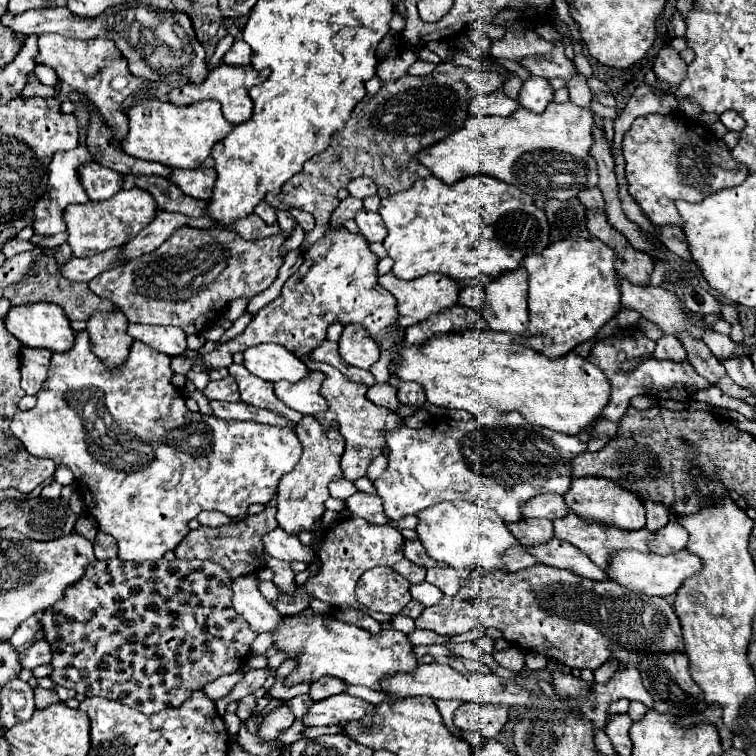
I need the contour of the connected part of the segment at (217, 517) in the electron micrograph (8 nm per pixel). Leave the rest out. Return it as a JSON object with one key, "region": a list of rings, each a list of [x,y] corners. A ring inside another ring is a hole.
{"region":[[[200,512],[196,520],[198,520],[202,526],[210,526],[210,528],[218,528],[218,526],[222,526],[222,524],[232,522],[226,514],[220,514],[220,512]]]}

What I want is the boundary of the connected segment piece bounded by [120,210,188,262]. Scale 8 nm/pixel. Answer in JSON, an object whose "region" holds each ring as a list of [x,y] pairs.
{"region":[[[160,210],[156,214],[156,218],[136,238],[132,238],[130,242],[126,242],[122,246],[122,256],[120,258],[124,258],[124,262],[128,262],[128,260],[134,260],[142,254],[148,254],[148,252],[156,250],[162,242],[168,240],[168,236],[176,230],[176,226],[178,228],[186,226],[186,222],[188,222],[188,216],[184,216],[184,214]]]}

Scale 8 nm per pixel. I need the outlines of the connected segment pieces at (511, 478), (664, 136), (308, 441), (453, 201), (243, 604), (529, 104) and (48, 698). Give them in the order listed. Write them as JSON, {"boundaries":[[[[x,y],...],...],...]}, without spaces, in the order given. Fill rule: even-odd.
{"boundaries":[[[[488,408],[480,418],[470,418],[470,420],[450,420],[450,418],[442,418],[442,420],[434,420],[432,424],[424,426],[424,428],[396,428],[396,430],[390,430],[386,434],[386,446],[390,448],[390,454],[388,454],[388,466],[386,470],[382,472],[382,476],[378,480],[374,480],[374,488],[378,492],[378,496],[382,498],[382,504],[384,504],[384,514],[390,518],[390,520],[400,520],[402,516],[408,516],[408,514],[416,514],[424,508],[430,508],[434,504],[440,504],[440,502],[454,502],[454,500],[472,500],[472,502],[478,502],[478,504],[484,504],[486,508],[492,508],[496,510],[496,514],[500,514],[500,518],[504,518],[504,522],[518,522],[522,518],[520,514],[520,508],[536,494],[544,494],[544,492],[556,492],[556,494],[566,494],[568,488],[570,488],[570,482],[572,482],[572,458],[576,458],[578,454],[586,452],[588,448],[588,440],[590,440],[590,430],[594,428],[596,422],[592,422],[592,426],[588,426],[588,430],[584,430],[584,434],[574,434],[574,436],[568,436],[568,434],[560,434],[560,432],[552,432],[548,428],[540,428],[540,426],[530,426],[526,424],[526,420],[518,414],[518,412],[508,412],[508,414],[502,414],[494,408]]],[[[648,114],[636,118],[624,134],[622,152],[626,158],[628,192],[638,202],[642,214],[656,226],[682,226],[674,200],[700,202],[718,190],[742,184],[750,174],[732,158],[722,138],[680,114]]],[[[304,416],[296,424],[296,436],[302,444],[302,456],[292,472],[284,474],[278,482],[276,498],[276,520],[288,534],[298,534],[300,530],[312,530],[314,522],[324,514],[324,502],[330,496],[328,484],[342,478],[340,456],[344,452],[344,438],[336,428],[322,428],[314,416]]],[[[484,174],[468,176],[452,186],[440,182],[434,176],[416,180],[410,190],[384,198],[380,202],[378,214],[382,216],[388,230],[388,236],[382,244],[388,250],[388,256],[394,260],[392,274],[400,280],[414,280],[430,272],[440,272],[452,280],[468,280],[480,274],[496,278],[506,270],[516,270],[526,256],[538,254],[550,244],[546,214],[534,204],[534,198],[520,192],[516,186]]],[[[256,576],[234,578],[232,582],[232,606],[252,626],[254,632],[272,632],[280,624],[280,614],[260,594]]],[[[532,76],[524,80],[524,86],[520,90],[520,104],[536,114],[540,114],[550,102],[552,102],[552,86],[546,78]]],[[[34,688],[34,702],[36,702],[36,708],[46,708],[46,706],[56,704],[60,700],[58,700],[58,694],[56,694],[54,688],[50,688],[50,690]]]]}

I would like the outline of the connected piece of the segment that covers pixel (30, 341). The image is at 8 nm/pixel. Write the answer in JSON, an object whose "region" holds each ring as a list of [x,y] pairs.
{"region":[[[34,302],[12,306],[4,318],[4,324],[6,330],[22,342],[22,346],[66,352],[74,344],[70,320],[56,304]]]}

